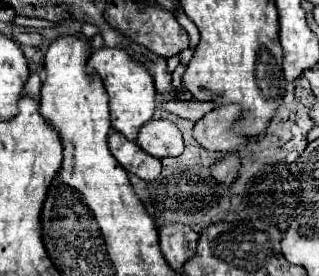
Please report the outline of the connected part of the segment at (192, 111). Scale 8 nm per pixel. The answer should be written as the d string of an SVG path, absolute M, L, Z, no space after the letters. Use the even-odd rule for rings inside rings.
M169 100L162 103L162 108L169 110L181 118L189 118L193 122L197 122L199 118L203 118L209 110L217 108L219 104L209 100L209 102L197 102L197 100Z

